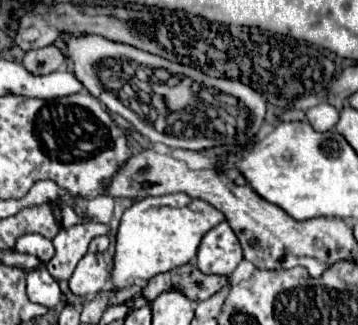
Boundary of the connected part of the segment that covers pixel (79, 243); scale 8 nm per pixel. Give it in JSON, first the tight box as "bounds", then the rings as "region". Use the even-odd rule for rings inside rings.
{"bounds":[47,222,109,280],"region":[[[95,222],[61,228],[61,232],[53,238],[53,246],[57,254],[47,264],[49,274],[55,280],[69,280],[77,262],[87,254],[89,242],[103,234],[109,234],[109,226],[95,224]]]}

